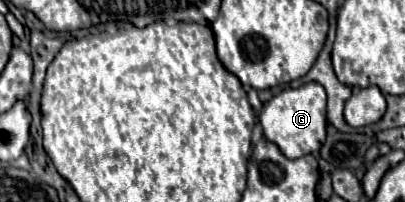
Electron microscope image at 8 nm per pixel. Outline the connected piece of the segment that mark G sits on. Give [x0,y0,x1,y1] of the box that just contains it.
[259,83,325,159]

